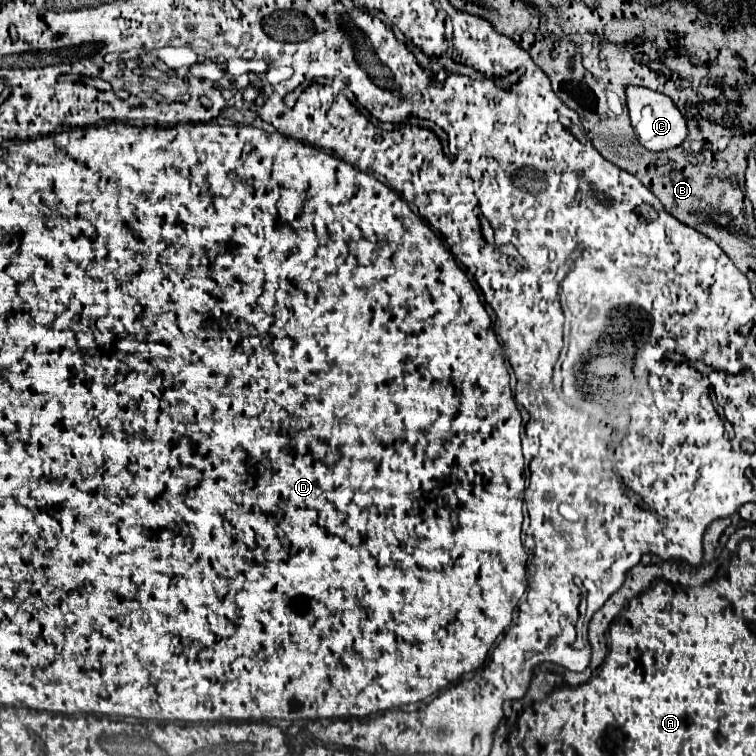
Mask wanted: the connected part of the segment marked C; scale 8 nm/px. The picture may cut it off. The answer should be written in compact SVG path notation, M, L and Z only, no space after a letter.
M628 87L626 97L628 97L630 121L632 121L632 127L635 129L639 143L642 143L642 147L646 147L648 151L666 151L670 147L682 145L682 141L686 139L686 119L676 109L676 105L672 103L670 97L650 91L646 87Z

